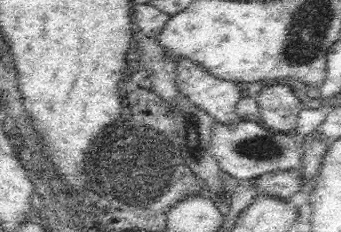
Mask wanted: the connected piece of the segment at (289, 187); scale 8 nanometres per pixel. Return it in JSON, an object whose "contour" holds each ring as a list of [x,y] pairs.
{"contour":[[[300,169],[275,170],[251,179],[251,182],[256,183],[258,192],[283,199],[297,193],[302,187]]]}

